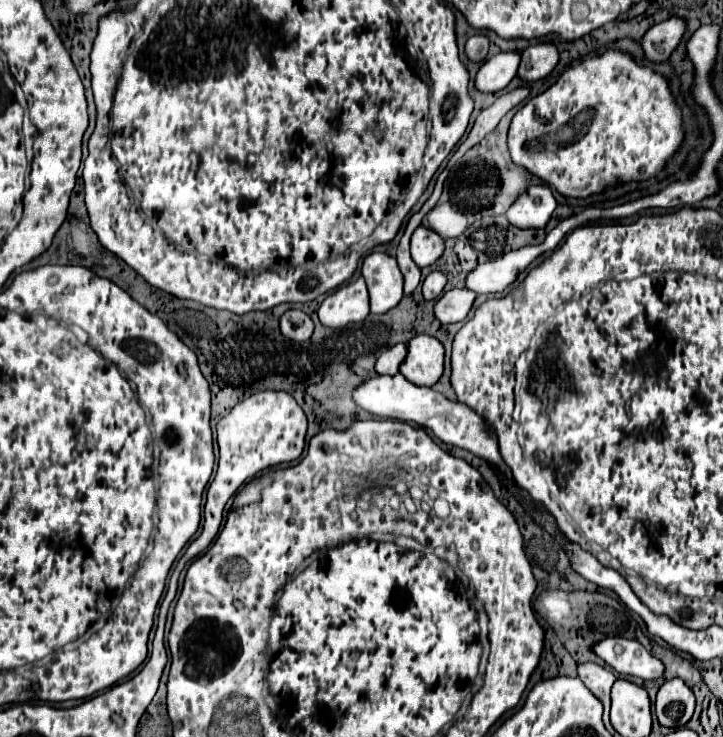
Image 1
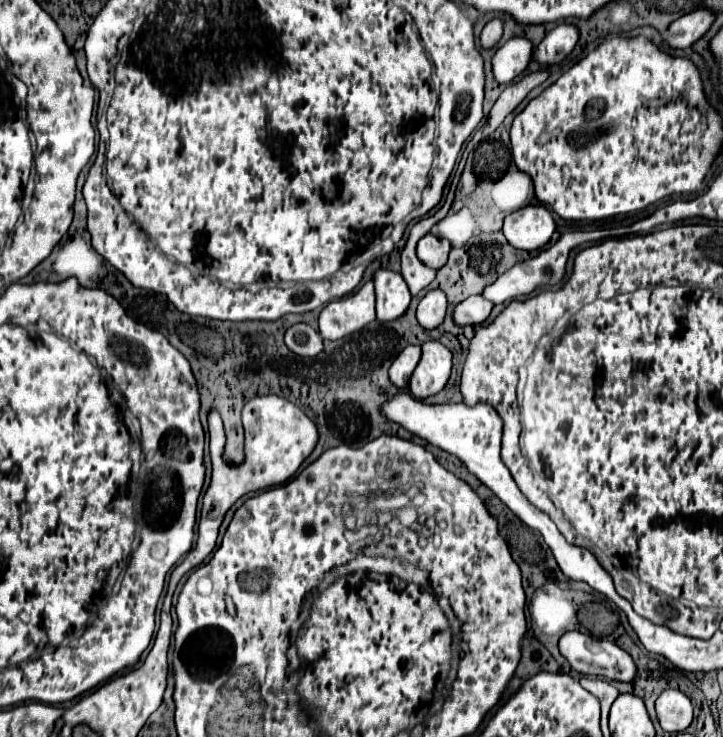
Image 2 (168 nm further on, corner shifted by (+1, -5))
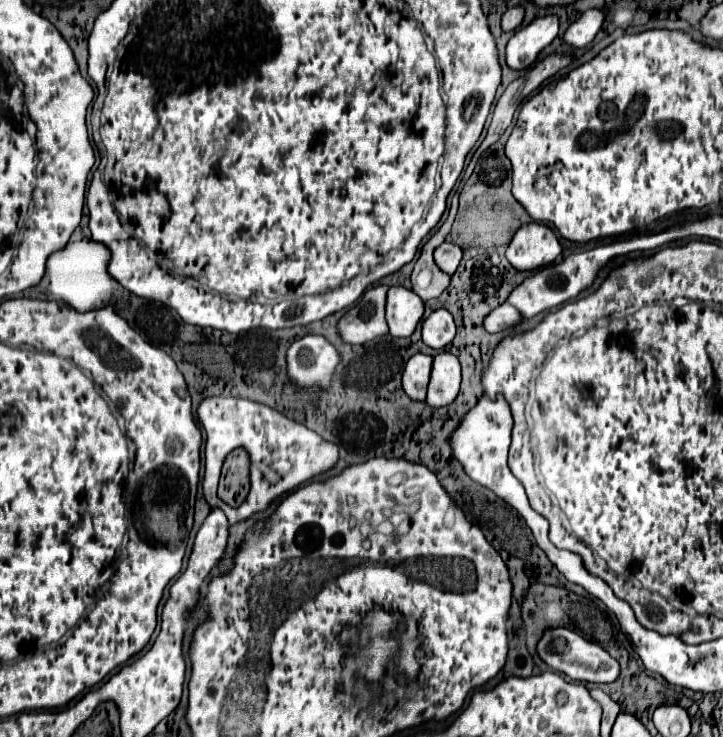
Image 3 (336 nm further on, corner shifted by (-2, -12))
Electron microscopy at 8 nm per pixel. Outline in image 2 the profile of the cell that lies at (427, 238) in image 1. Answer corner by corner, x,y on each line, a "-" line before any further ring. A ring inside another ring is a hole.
426,235
418,243
418,257
432,269
440,269
448,261
450,241
440,239
436,235

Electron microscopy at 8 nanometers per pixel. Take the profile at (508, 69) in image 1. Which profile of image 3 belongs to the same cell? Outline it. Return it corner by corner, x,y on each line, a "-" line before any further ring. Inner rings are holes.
545,16
533,20
529,26
519,28
505,50
507,66
511,70
527,70
535,64
539,52
553,42
559,32
559,20
555,16

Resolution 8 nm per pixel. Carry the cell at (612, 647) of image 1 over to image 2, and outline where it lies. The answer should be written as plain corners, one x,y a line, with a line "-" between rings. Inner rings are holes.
566,631
558,641
560,653
582,675
608,677
614,681
632,681
636,677
636,665
632,657
618,645
594,639
580,631

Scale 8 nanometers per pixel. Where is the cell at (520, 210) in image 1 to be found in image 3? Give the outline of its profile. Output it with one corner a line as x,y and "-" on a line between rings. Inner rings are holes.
541,222
523,224
507,246
507,260
517,270
537,270
551,264
561,252
555,232

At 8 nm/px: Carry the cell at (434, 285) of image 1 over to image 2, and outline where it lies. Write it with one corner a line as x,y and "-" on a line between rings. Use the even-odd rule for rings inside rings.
440,289
428,291
428,295
418,303
418,311
416,311
418,323
420,323
426,331
438,329
438,327
444,323
446,307
448,307
446,295
444,295

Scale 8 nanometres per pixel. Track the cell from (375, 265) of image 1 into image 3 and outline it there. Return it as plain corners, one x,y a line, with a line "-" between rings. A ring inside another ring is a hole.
391,286
387,292
387,324
389,334
397,338
411,336
423,316
423,302
413,290
403,286

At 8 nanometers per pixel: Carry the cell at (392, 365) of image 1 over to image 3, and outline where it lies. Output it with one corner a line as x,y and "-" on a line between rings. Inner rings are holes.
415,354
409,358
403,372
403,390
411,400
425,400
431,362
433,358
425,354

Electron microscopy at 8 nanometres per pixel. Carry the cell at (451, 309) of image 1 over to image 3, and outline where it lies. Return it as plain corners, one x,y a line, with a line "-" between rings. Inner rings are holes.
499,304
497,308
493,308
485,320
483,320
483,328
487,332
501,332
507,326
513,326
521,320
521,314
517,312
517,308
513,308
511,304

